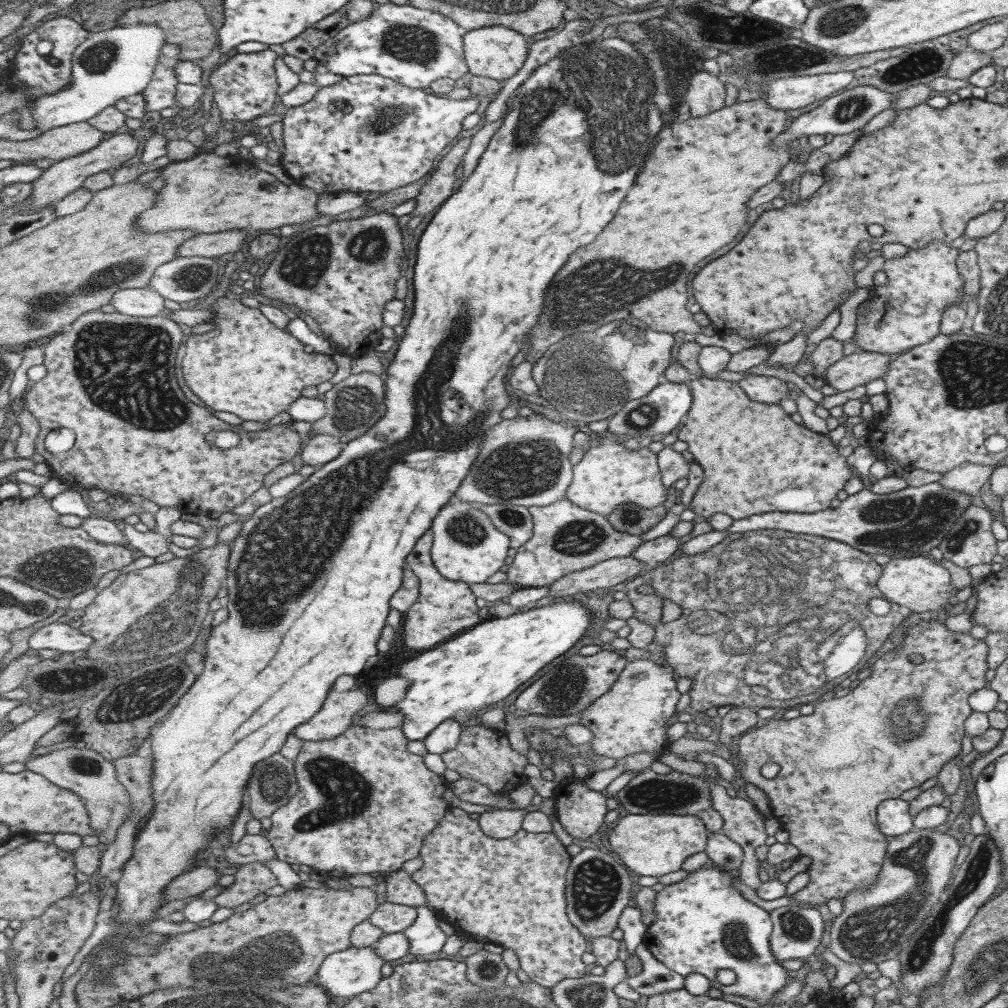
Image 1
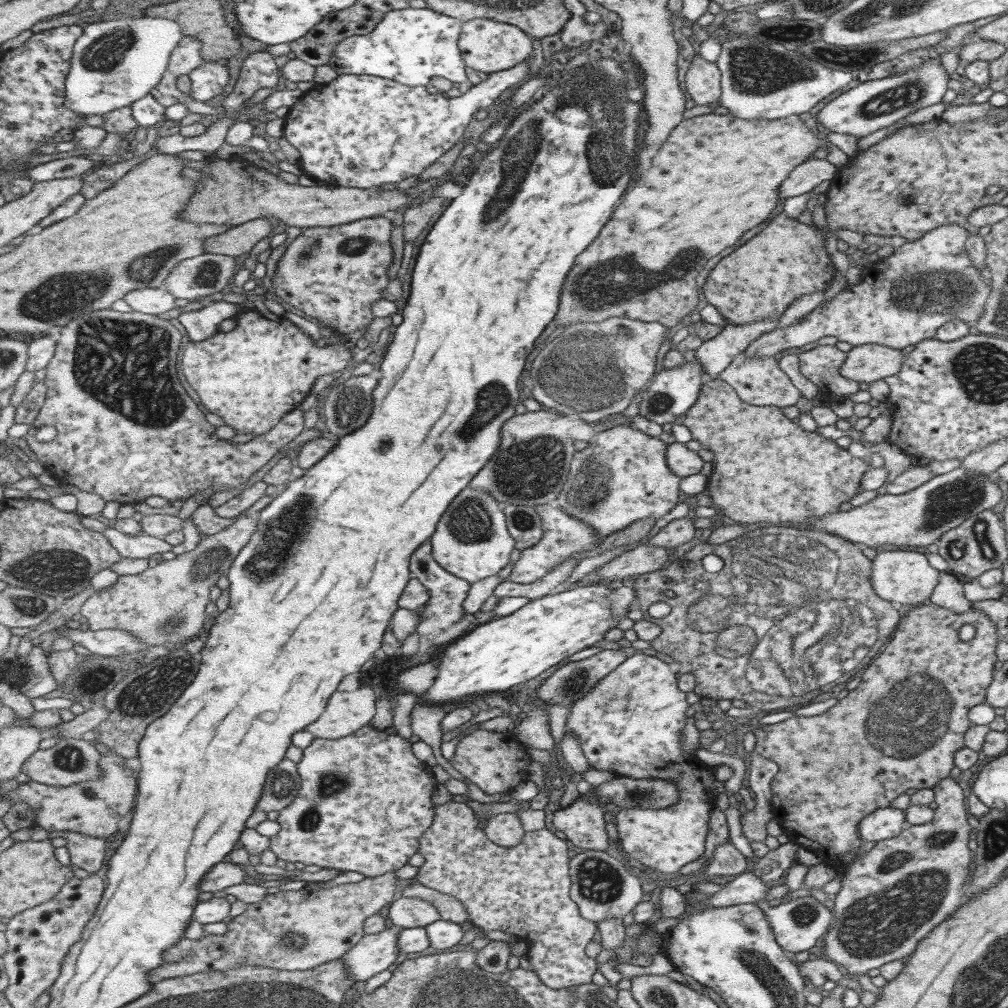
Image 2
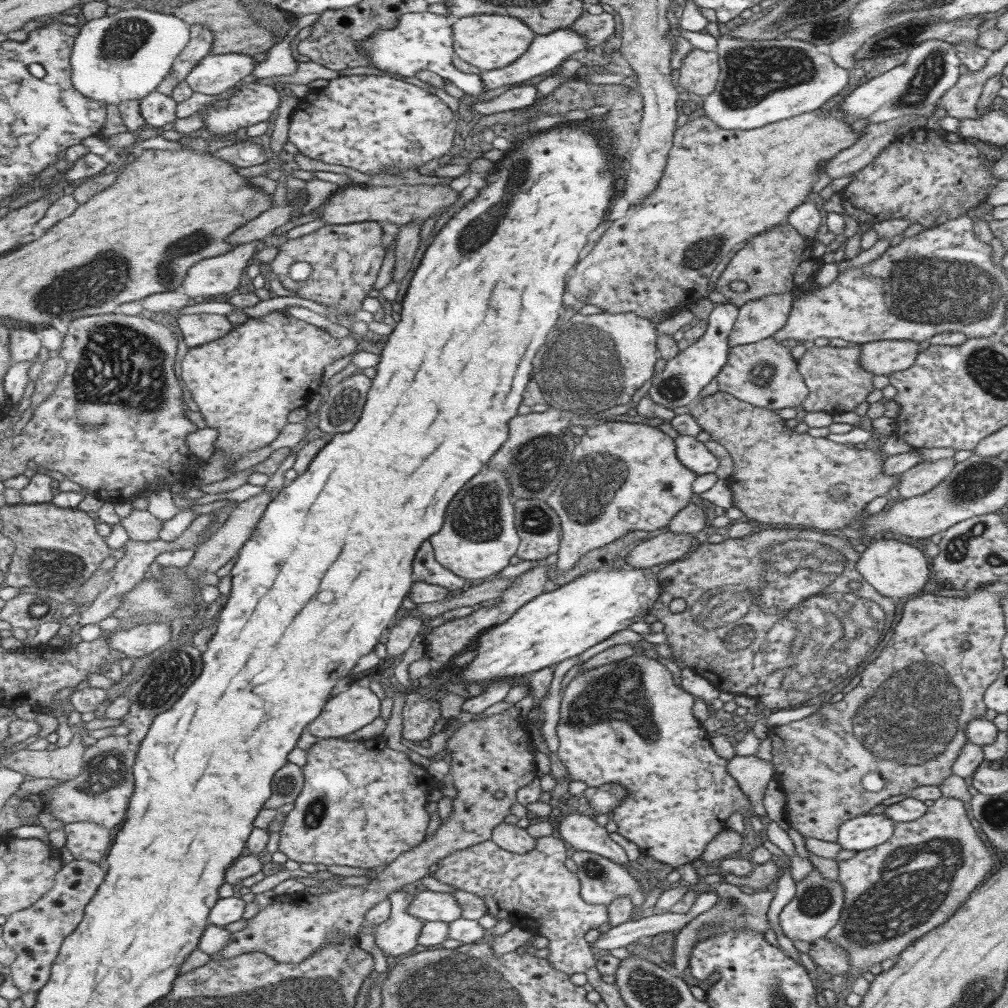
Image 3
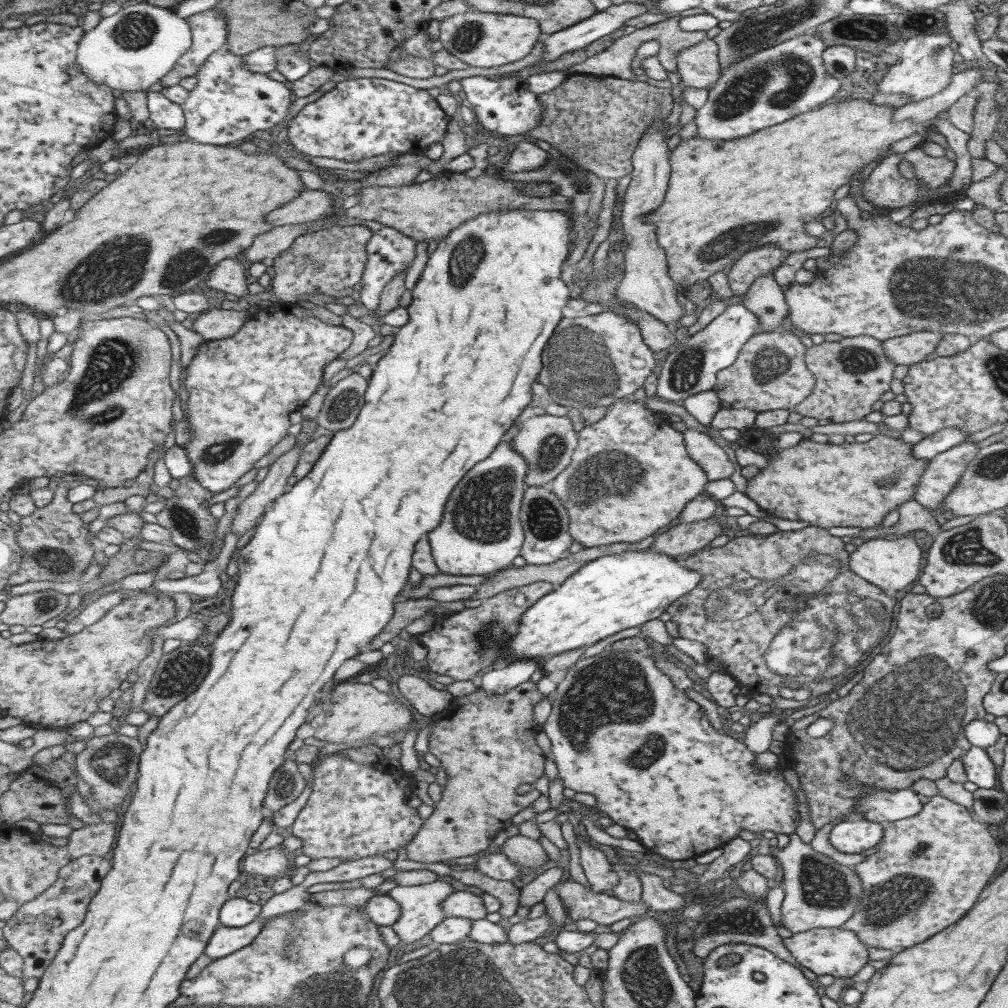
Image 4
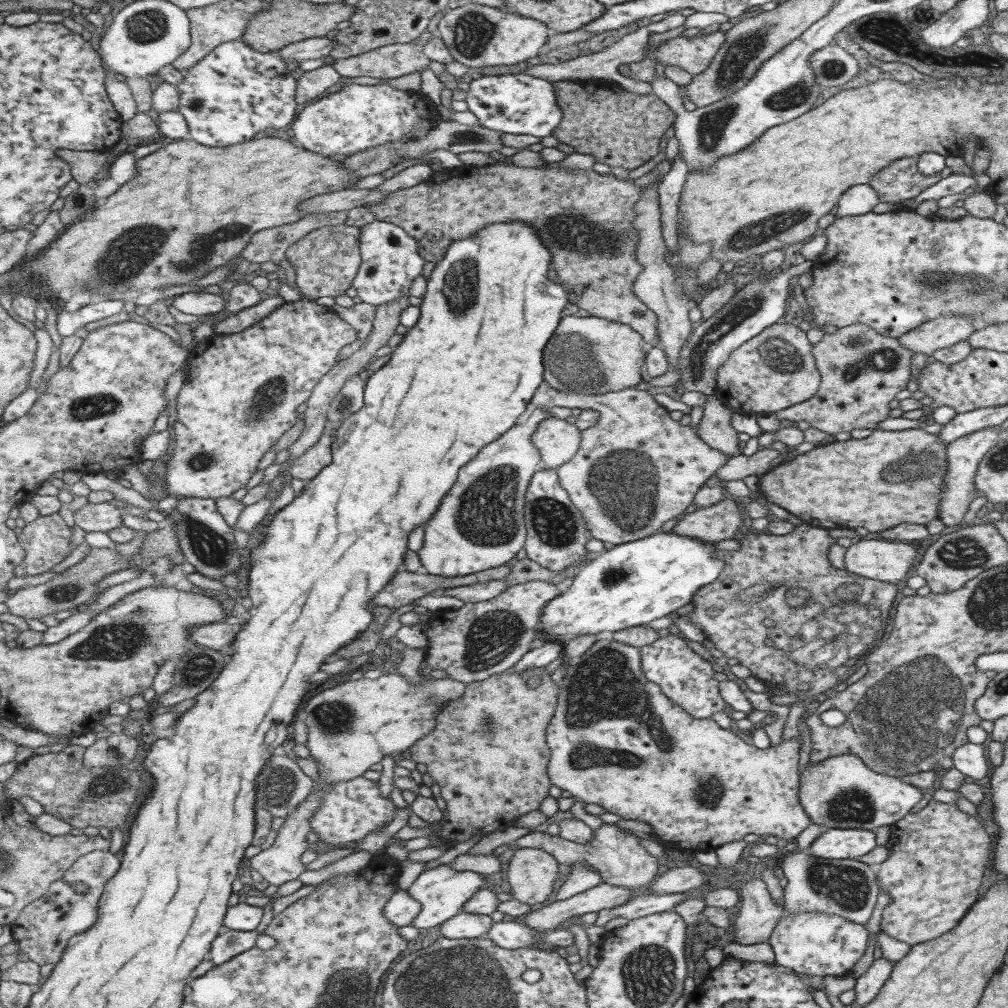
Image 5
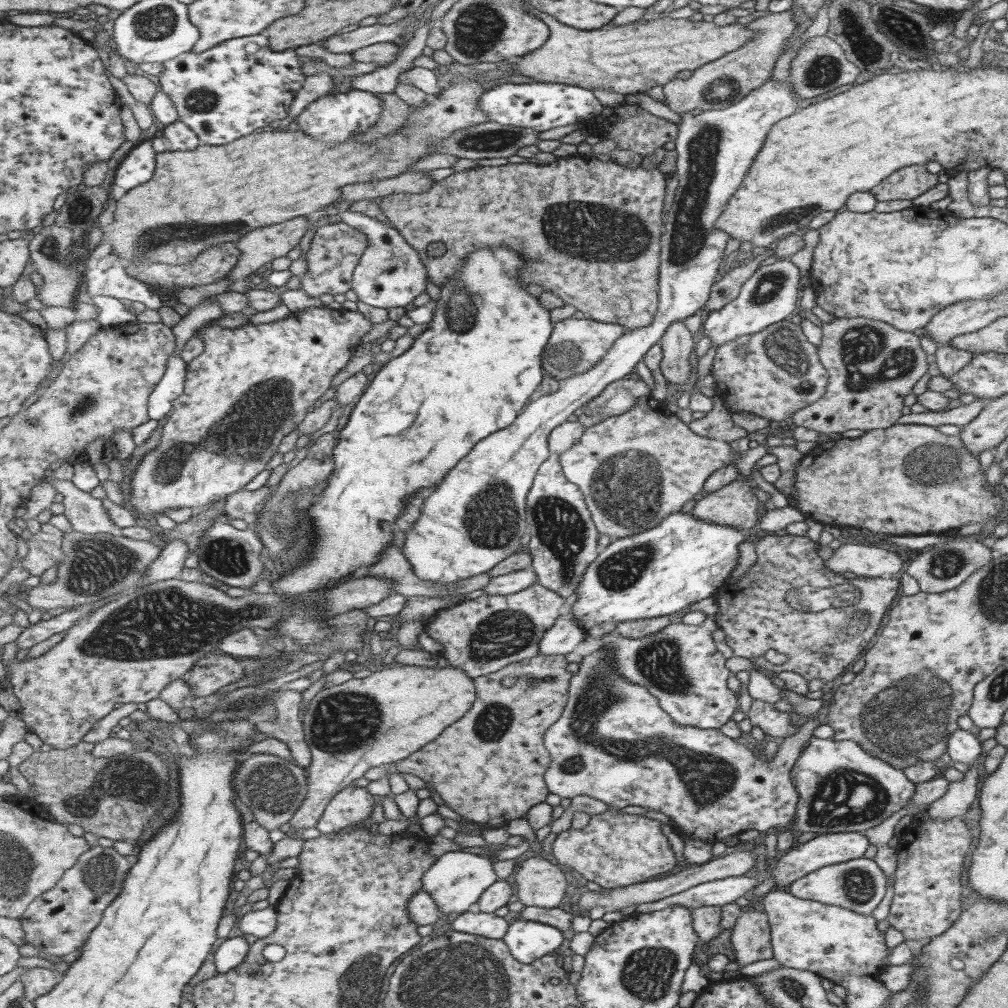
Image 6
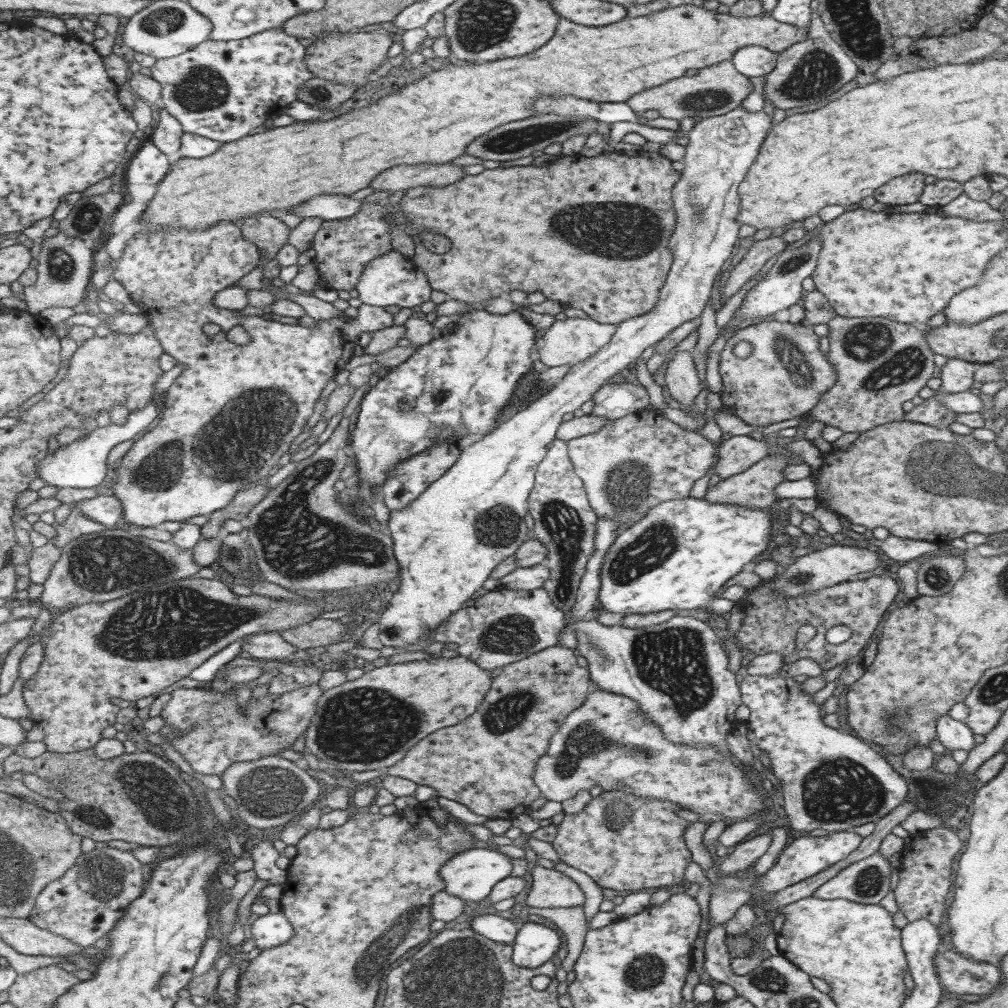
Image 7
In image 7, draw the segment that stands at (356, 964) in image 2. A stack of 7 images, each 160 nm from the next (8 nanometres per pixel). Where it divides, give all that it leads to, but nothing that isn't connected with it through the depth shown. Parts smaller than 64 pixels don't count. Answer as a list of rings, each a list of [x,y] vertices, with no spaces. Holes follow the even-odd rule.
[[[477,848],[463,852],[459,856],[455,856],[453,860],[447,862],[442,868],[443,881],[447,882],[445,891],[457,899],[461,898],[465,903],[478,902],[491,896],[497,884],[509,877],[511,872],[511,864],[509,858],[495,852],[495,850],[487,850],[487,848]]]

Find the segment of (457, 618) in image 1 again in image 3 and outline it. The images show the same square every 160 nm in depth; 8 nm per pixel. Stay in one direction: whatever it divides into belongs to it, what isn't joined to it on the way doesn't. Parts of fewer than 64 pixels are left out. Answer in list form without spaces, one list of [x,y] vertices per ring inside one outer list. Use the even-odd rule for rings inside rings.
[[[426,540],[422,544],[422,548],[414,560],[414,572],[416,580],[448,588],[453,593],[460,592],[461,588],[467,584],[465,577],[451,572],[436,559],[434,546],[430,540]]]

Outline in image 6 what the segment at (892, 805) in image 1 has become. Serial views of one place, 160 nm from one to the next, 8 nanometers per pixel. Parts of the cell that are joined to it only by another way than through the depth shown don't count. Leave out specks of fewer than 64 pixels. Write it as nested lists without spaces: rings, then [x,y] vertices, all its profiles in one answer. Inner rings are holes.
[[[836,832],[829,834],[820,834],[812,840],[807,840],[803,844],[793,843],[791,848],[778,856],[778,862],[771,870],[767,879],[771,878],[774,883],[774,888],[786,888],[789,884],[793,884],[795,880],[807,876],[809,872],[815,872],[817,868],[839,864],[847,860],[862,858],[867,850],[867,837],[862,832]]]

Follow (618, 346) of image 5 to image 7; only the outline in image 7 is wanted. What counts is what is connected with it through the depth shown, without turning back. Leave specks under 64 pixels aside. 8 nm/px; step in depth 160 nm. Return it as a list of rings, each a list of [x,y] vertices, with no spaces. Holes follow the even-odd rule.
[[[566,318],[556,320],[545,330],[540,338],[540,347],[536,354],[538,360],[548,368],[555,366],[573,366],[594,355],[615,332],[612,324],[599,324],[591,319]]]

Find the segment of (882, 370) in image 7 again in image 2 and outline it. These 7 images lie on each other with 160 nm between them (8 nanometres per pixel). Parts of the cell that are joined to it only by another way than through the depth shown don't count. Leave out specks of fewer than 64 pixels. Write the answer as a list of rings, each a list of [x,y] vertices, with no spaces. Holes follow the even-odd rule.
[[[831,345],[816,347],[799,353],[799,372],[815,385],[819,404],[835,404],[845,396],[859,391],[859,383],[846,380],[839,375],[839,365],[845,361],[846,353]]]

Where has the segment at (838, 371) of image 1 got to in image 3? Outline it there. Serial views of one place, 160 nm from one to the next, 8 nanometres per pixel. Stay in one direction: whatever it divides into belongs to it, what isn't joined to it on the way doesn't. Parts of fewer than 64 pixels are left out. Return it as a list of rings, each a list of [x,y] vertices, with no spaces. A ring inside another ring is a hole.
[[[879,340],[860,344],[859,365],[871,375],[891,375],[909,368],[924,344],[914,340]]]

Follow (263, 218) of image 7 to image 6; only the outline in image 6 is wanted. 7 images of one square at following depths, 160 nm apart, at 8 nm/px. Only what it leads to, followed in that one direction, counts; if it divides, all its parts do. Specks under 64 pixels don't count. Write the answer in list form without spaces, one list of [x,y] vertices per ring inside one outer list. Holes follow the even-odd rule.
[[[298,216],[281,224],[248,232],[237,242],[238,248],[242,251],[241,259],[226,279],[235,281],[249,278],[261,271],[260,266],[273,262],[275,258],[287,256],[296,246],[299,246],[309,227],[309,218]]]

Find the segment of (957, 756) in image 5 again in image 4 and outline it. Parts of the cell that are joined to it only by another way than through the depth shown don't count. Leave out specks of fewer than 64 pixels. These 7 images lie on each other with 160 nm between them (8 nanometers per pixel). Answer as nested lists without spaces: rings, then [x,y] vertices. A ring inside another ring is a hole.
[[[970,746],[961,756],[965,769],[966,780],[973,782],[979,788],[993,788],[997,782],[991,759],[986,750]]]

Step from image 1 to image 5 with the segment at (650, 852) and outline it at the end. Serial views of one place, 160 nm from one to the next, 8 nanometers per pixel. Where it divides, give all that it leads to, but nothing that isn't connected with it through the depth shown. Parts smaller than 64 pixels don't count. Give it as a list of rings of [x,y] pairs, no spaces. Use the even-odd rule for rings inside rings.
[[[601,639],[595,642],[583,655],[566,663],[565,673],[559,681],[558,702],[554,714],[546,728],[546,745],[550,748],[549,774],[550,784],[567,790],[572,797],[584,803],[601,806],[611,814],[617,814],[625,820],[639,820],[651,828],[652,834],[665,847],[677,851],[687,850],[689,853],[714,851],[723,844],[743,839],[745,834],[762,834],[778,836],[780,839],[795,839],[810,824],[809,817],[800,805],[798,797],[797,759],[799,758],[799,741],[795,738],[781,741],[775,747],[763,750],[747,744],[738,735],[727,729],[719,728],[713,720],[696,719],[689,716],[679,705],[669,700],[657,684],[644,677],[640,665],[639,649],[630,645],[620,644],[615,640]]]

